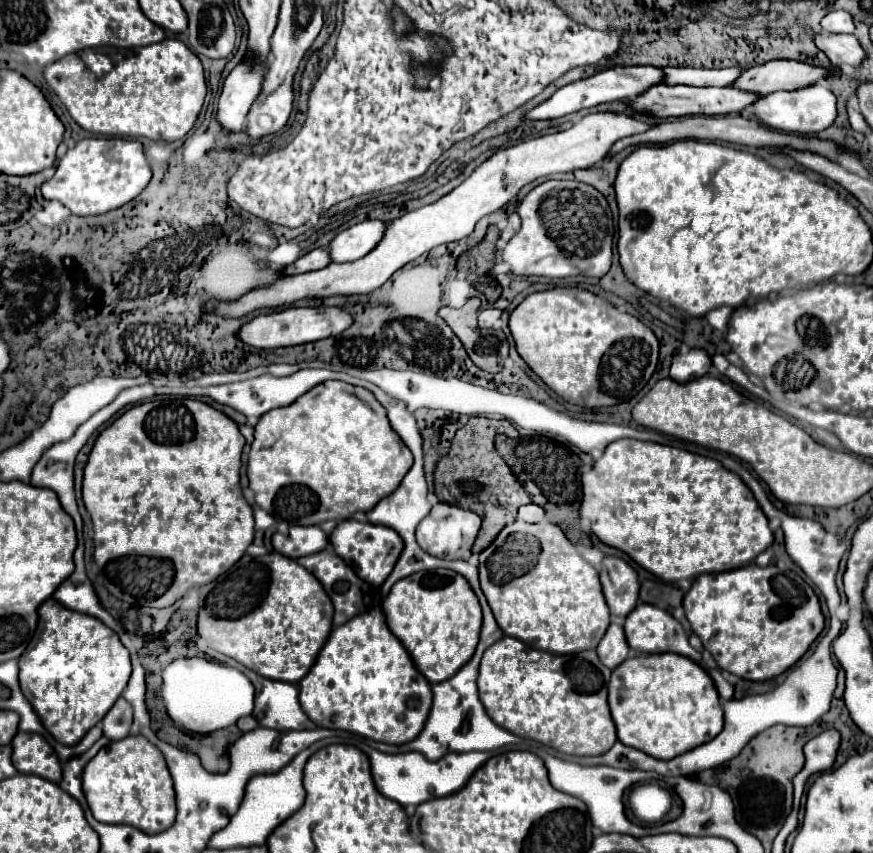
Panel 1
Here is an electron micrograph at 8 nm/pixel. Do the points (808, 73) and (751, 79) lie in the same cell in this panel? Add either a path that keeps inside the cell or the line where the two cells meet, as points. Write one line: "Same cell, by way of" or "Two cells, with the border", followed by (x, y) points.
Same cell, by way of (777, 74)

